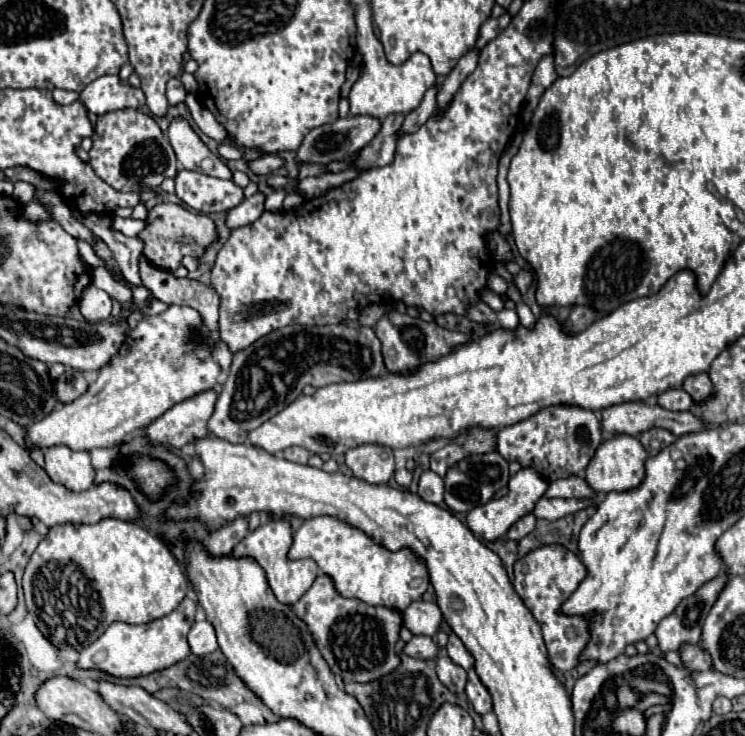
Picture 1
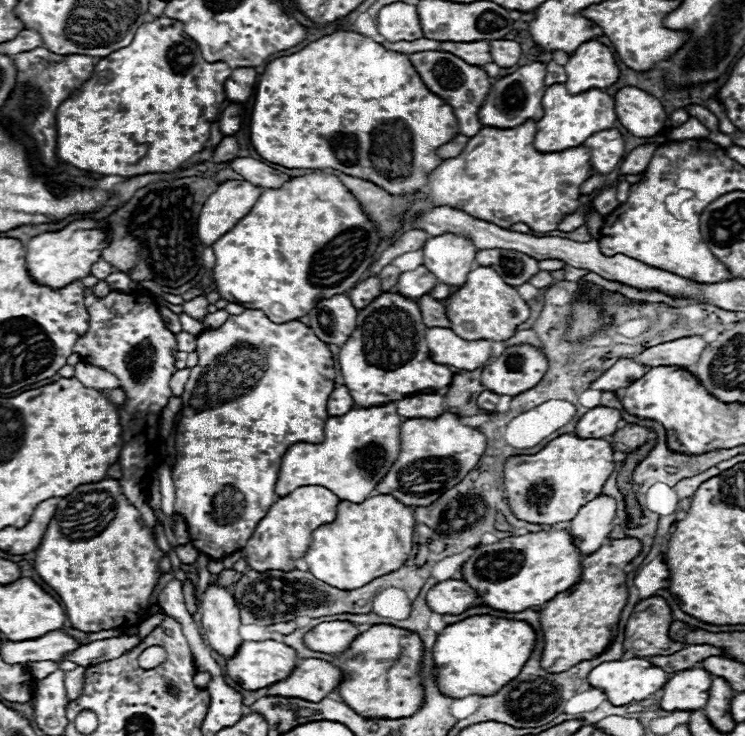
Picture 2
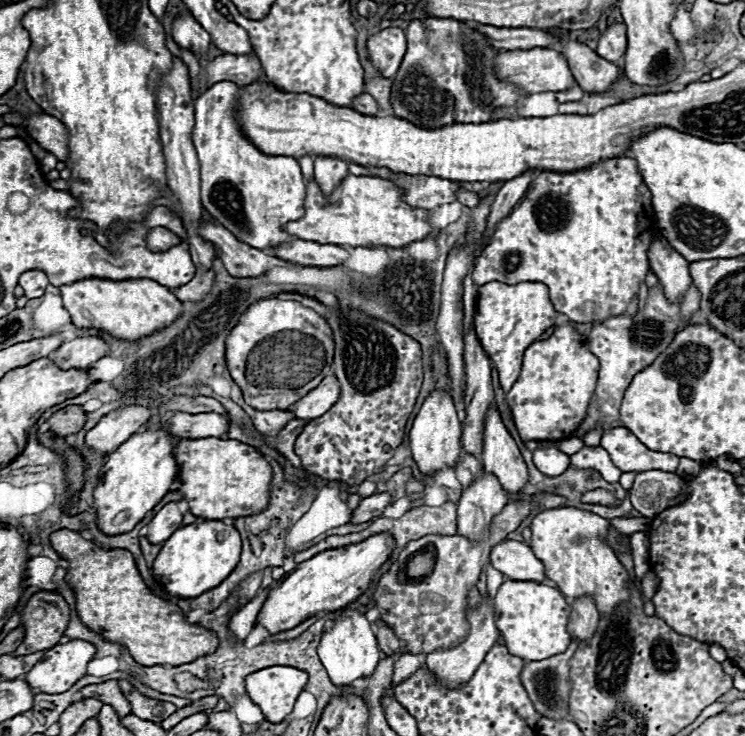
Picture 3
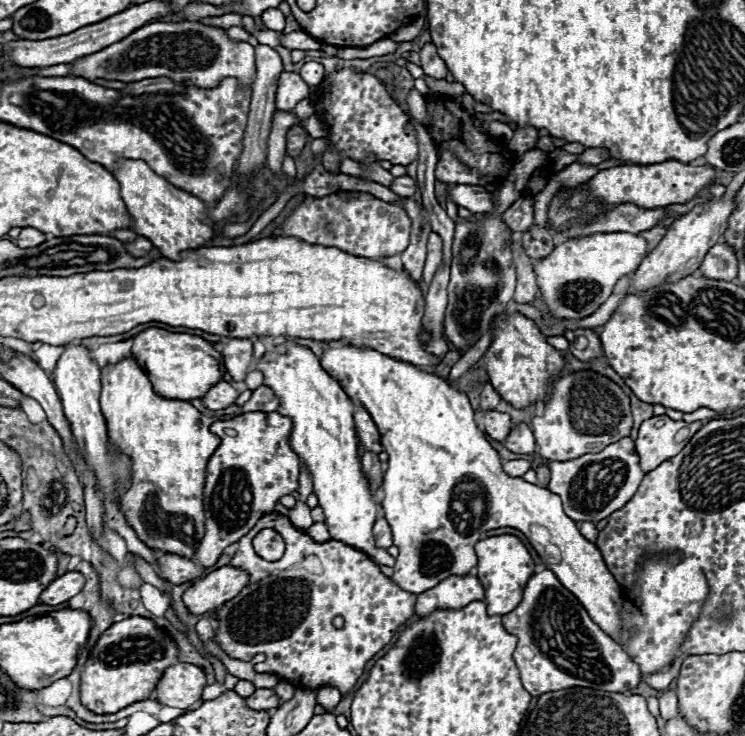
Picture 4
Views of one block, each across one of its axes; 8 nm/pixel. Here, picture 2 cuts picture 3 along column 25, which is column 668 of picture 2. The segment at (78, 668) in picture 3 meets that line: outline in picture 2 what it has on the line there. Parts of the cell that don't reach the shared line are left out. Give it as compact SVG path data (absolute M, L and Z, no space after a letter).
M630 658L630 660L614 660L604 662L596 666L588 674L588 682L592 688L598 688L606 694L606 700L614 706L626 706L630 702L646 700L650 694L656 694L666 682L670 680L670 674L666 674L662 668L652 666L646 658Z

